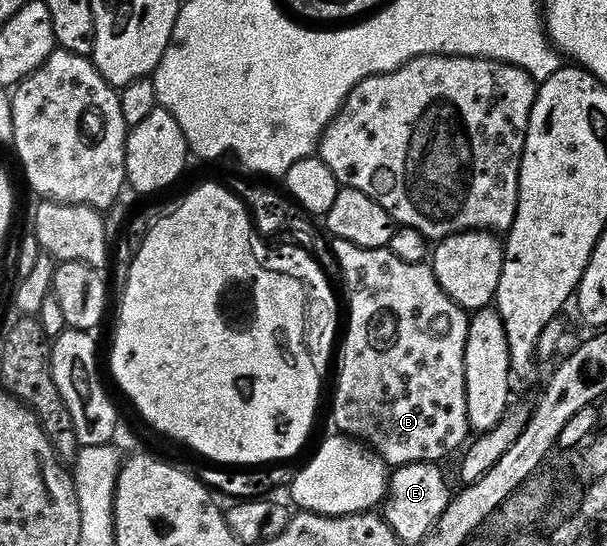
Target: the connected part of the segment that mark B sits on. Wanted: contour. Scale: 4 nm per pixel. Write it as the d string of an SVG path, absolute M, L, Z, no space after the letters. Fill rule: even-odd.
M332 237L330 243L332 244L332 253L334 256L336 256L337 263L340 264L340 273L342 276L344 276L344 293L346 296L348 296L348 330L346 330L345 333L343 330L342 344L338 349L338 361L340 357L340 370L338 370L336 373L336 394L334 394L332 397L333 423L336 424L338 428L340 428L337 430L339 430L341 434L347 435L363 443L365 446L367 446L367 448L371 449L373 453L377 453L377 455L383 459L384 464L389 467L405 465L406 463L418 463L419 461L434 461L437 463L443 462L443 457L450 456L456 448L459 450L461 446L463 446L465 442L469 440L470 437L468 420L466 419L466 375L464 374L464 368L462 367L462 355L466 351L466 331L468 330L469 314L465 312L465 310L459 309L459 307L453 303L450 298L448 298L446 291L442 291L442 287L438 287L438 279L434 279L431 264L406 263L406 259L398 259L398 255L394 255L391 249L387 247L382 249L363 249L362 247L358 247L358 243L346 243L346 239L338 239L337 237Z

